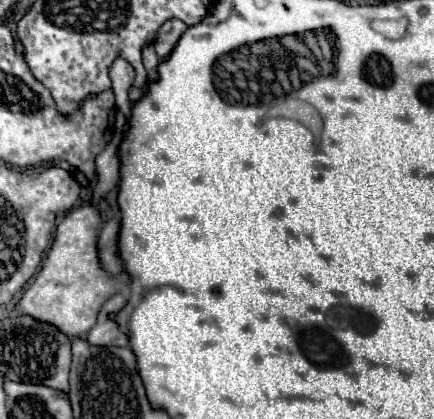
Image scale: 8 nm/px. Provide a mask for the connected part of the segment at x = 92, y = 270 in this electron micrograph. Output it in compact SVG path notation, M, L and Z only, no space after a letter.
M92 204L76 206L66 214L66 218L56 228L56 240L42 270L36 274L34 282L18 302L18 312L56 324L56 328L60 328L68 338L82 338L88 334L88 330L96 324L96 316L102 304L130 282L130 276L126 272L122 272L116 280L102 268L96 248L100 228L102 218L98 208Z

